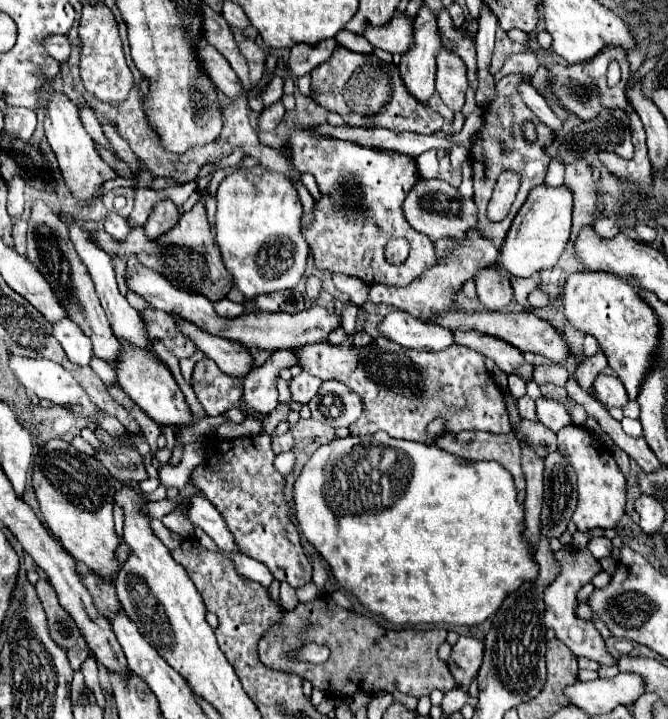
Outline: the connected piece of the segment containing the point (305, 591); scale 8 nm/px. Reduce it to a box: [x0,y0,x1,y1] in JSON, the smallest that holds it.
[296,581,318,602]

